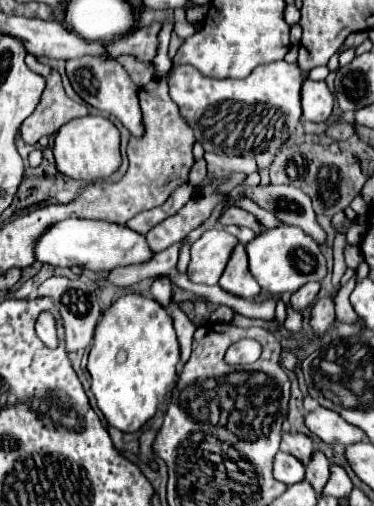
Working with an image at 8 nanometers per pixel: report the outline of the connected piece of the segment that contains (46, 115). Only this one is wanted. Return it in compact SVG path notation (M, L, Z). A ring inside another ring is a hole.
M31 54L26 55L25 62L32 72L38 72L46 78L46 90L42 92L40 104L36 106L34 114L30 114L20 126L22 140L32 146L40 140L40 136L50 136L66 122L86 116L88 108L86 104L78 104L66 96L60 82L60 74L54 68L44 66Z

